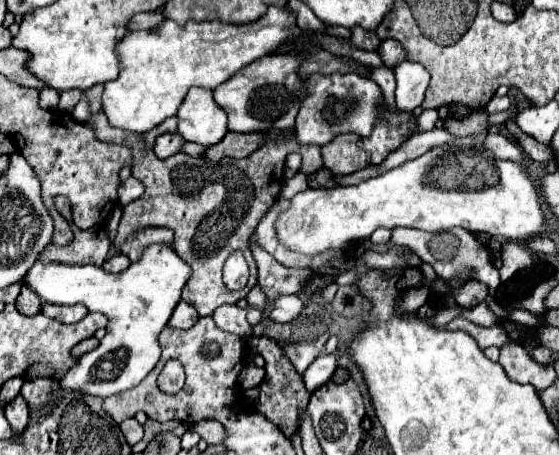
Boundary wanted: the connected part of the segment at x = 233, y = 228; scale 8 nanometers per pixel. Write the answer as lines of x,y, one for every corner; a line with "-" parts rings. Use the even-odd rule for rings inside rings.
102,112
92,114
86,120
86,124
88,122
94,128
96,138
100,138
100,142
130,146
130,150
132,150
132,176
136,180
144,182
144,194
124,208
124,214
122,214
122,220
120,220
120,226
118,226
118,234
116,234
116,242
112,242
112,246
116,250
120,250
124,240
142,226
170,228
176,234
174,236
174,246
176,246
178,254
182,258
188,258
188,262
192,262
192,282
188,282
188,286
182,290
182,300
184,302
192,304
200,316
210,316
218,306
236,304
240,298
246,298
248,290
256,284
256,278
258,278
256,276
256,264
254,264
254,260
250,260
248,238
256,230
256,226
258,226
260,218
266,214
266,210
270,210
270,206
278,200
278,192
280,192
280,188
284,184
286,156
290,152
320,152
320,148
318,146
298,144
294,128
292,128
292,130
270,130
270,132
266,132
268,138
260,146
260,150
254,150
250,156
240,158
240,160
222,158
220,162
208,162
208,160
202,160
200,156
186,156
182,152
160,160
160,158
156,158
154,150
150,150
146,146
144,138
140,134
132,134
132,132
126,132
126,130
116,130
112,126
108,128
108,122
106,122
-
236,250
244,252
248,268
250,268
250,278
248,278
246,288
242,288
238,292
230,292
222,282
222,266
224,266
226,258

